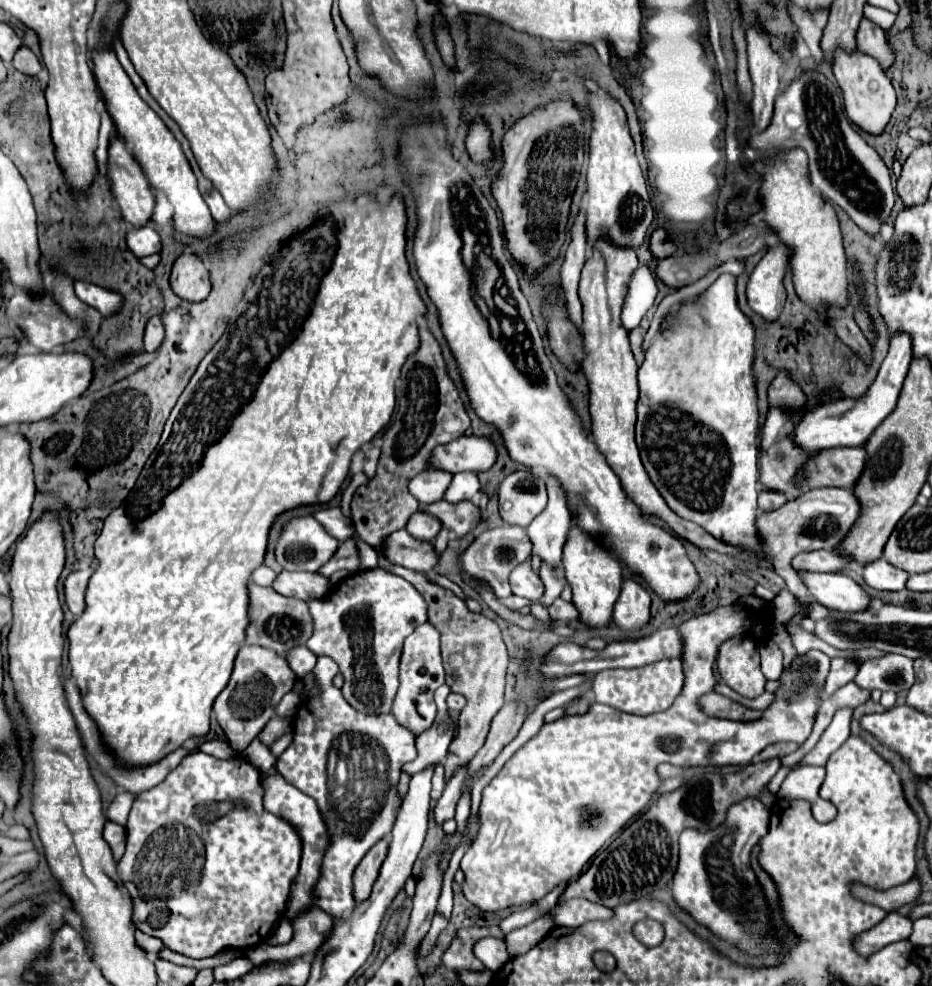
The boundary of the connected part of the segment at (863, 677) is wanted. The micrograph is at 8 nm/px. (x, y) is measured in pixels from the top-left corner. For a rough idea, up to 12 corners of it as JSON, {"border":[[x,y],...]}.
{"border":[[866,660],[854,682],[866,690],[908,690],[912,660]]}

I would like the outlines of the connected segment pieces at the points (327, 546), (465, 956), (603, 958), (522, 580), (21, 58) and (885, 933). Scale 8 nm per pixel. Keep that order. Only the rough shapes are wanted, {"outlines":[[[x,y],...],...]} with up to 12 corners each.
{"outlines":[[[316,518],[288,522],[276,546],[284,570],[316,572],[338,550]],[[498,925],[458,930],[442,956],[448,970],[482,970],[472,946],[498,936]],[[596,952],[600,970],[614,970],[616,960],[608,952]],[[530,560],[518,564],[510,574],[516,596],[532,602],[530,612],[548,620],[544,582],[532,570]],[[24,46],[12,66],[28,76],[42,72],[42,62]],[[890,912],[854,944],[862,956],[912,934],[908,916]]]}

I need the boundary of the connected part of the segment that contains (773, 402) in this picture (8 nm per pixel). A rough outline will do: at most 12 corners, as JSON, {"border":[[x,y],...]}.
{"border":[[782,370],[768,388],[770,406],[802,406],[804,392]]}

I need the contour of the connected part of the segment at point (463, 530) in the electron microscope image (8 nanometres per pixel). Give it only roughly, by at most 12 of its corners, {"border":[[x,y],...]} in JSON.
{"border":[[444,498],[424,506],[458,538],[482,522],[480,508]]}

